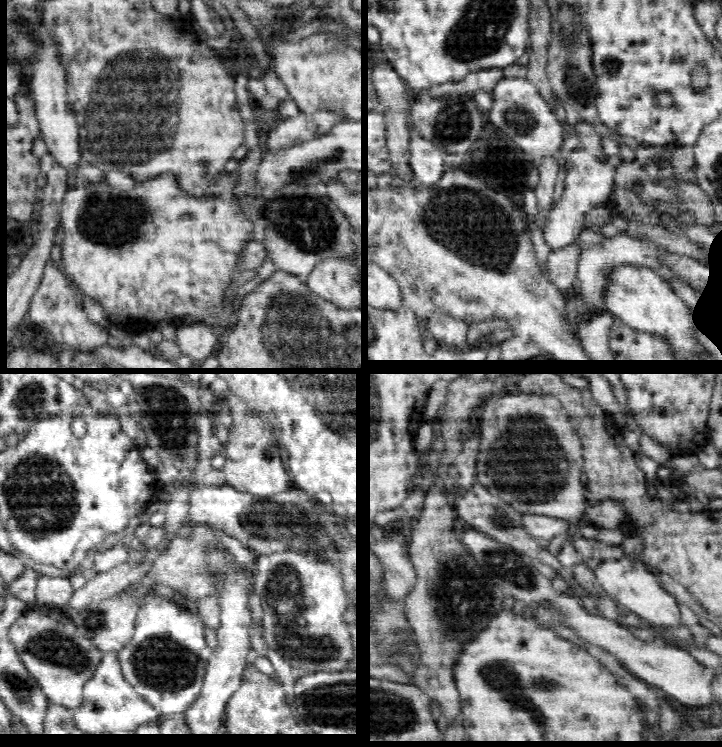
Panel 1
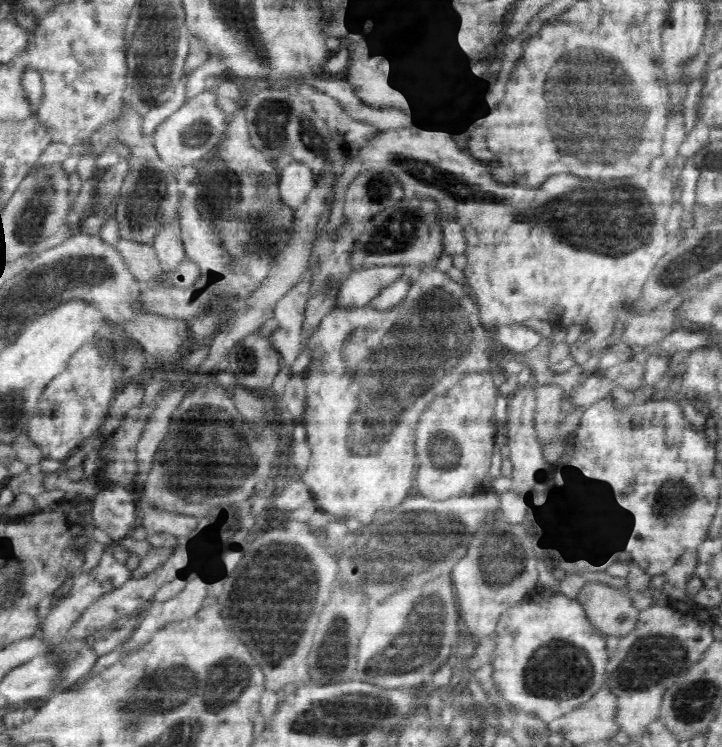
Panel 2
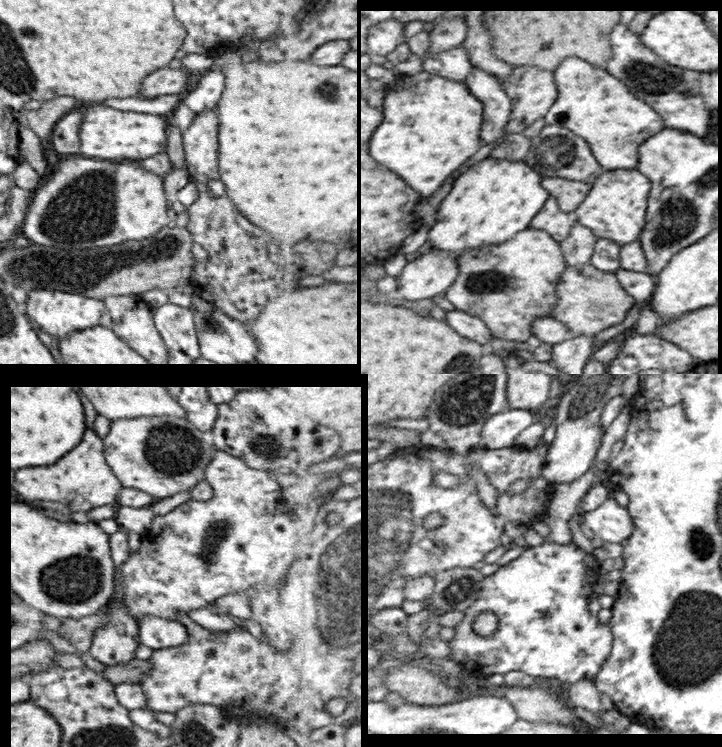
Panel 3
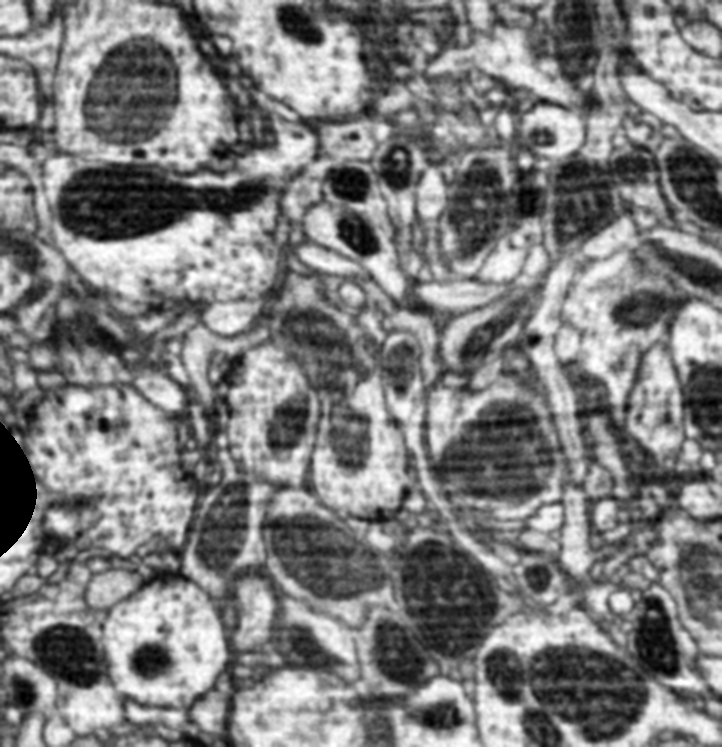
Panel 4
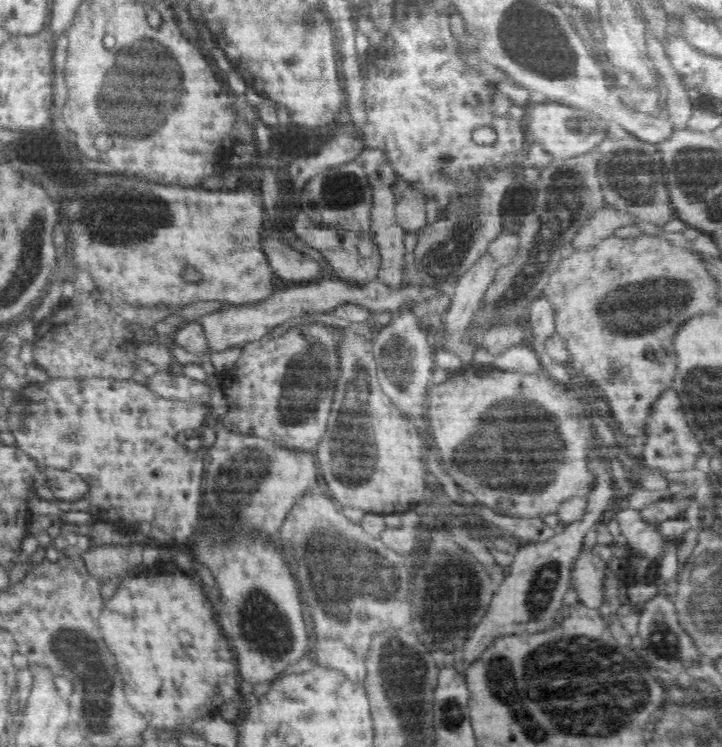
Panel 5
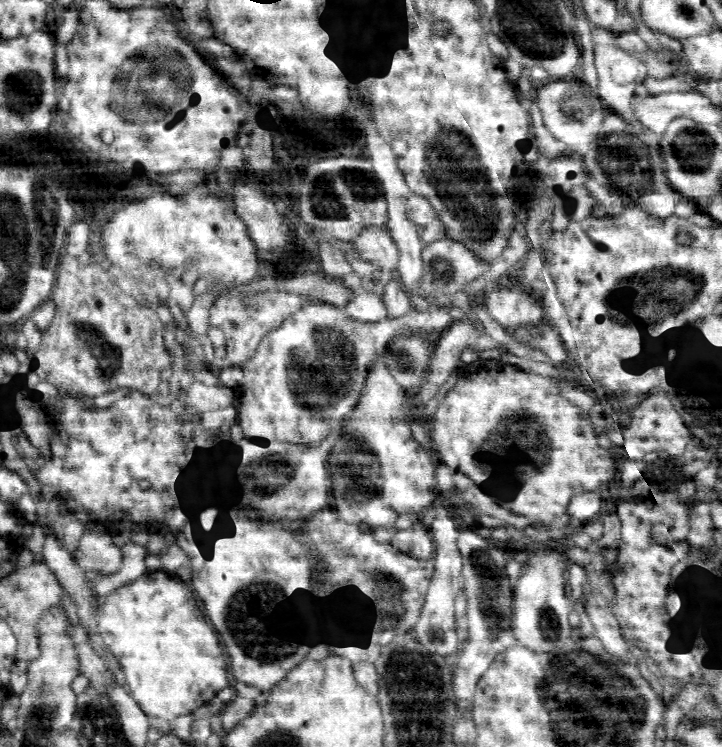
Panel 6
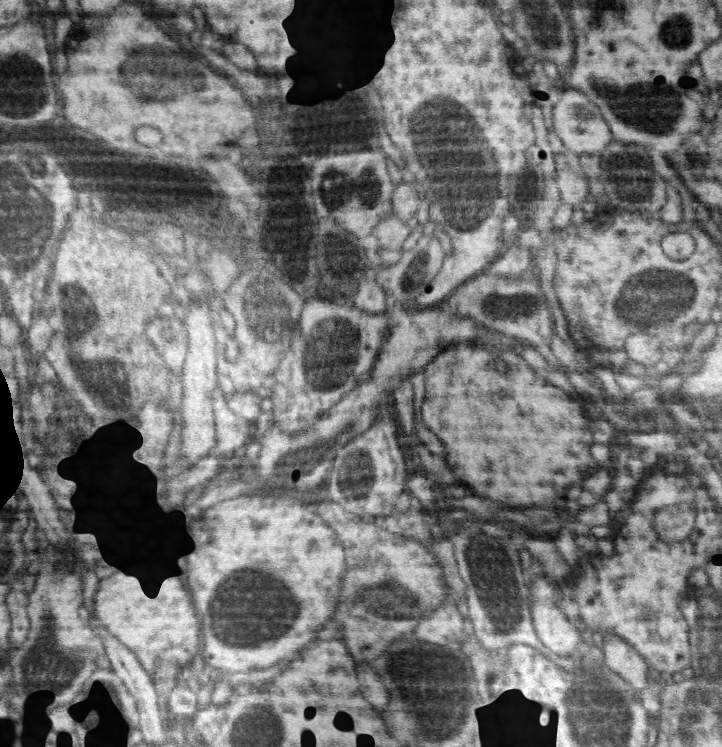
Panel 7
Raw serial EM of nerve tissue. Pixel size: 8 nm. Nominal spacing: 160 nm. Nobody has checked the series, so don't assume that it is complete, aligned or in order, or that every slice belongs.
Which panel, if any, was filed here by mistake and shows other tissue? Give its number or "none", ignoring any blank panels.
3

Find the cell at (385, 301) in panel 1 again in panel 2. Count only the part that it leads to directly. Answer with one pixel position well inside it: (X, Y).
(358, 290)

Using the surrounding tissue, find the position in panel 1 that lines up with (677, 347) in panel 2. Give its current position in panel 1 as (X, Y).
(51, 341)

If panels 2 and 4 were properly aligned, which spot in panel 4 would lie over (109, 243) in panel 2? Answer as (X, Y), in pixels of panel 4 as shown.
(628, 232)

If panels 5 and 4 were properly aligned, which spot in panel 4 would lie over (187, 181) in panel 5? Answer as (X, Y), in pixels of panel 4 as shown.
(186, 164)

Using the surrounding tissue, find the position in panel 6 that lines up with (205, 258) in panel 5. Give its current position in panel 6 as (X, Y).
(207, 254)

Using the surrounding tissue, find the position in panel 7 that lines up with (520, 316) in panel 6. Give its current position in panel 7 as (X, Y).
(501, 296)

